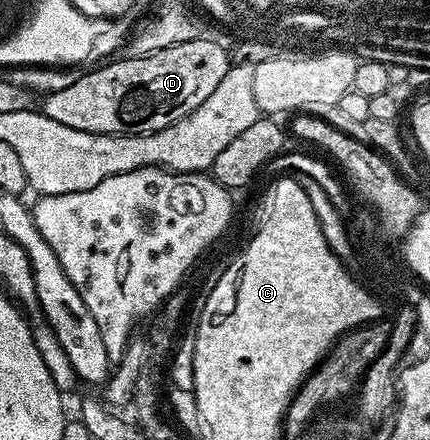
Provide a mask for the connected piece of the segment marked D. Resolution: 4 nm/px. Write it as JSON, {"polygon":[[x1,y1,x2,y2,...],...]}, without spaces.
{"polygon":[[201,36,144,58,108,60,97,70,81,73,70,88,43,95,42,112,66,128,96,134,156,133,193,113,226,76,229,51,220,42]]}

